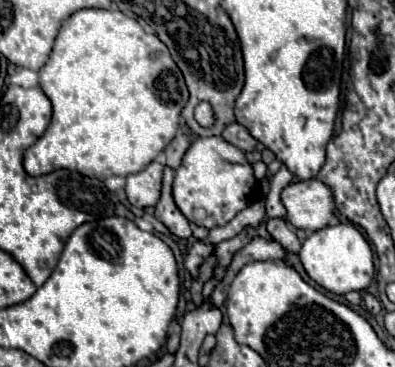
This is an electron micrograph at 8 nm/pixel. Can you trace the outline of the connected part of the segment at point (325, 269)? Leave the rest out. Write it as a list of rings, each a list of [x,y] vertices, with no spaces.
[[[352,224],[328,226],[318,232],[312,232],[298,252],[300,262],[306,274],[322,288],[332,294],[348,294],[352,290],[368,290],[374,280],[374,254],[366,238]]]

